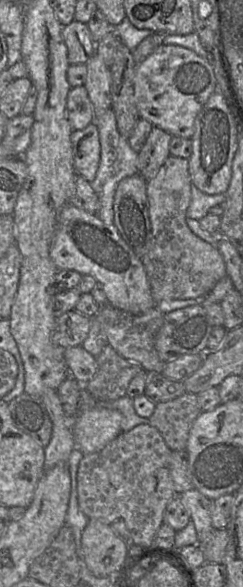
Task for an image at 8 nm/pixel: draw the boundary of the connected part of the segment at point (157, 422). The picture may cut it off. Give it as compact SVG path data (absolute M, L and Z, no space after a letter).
M185 393L173 400L157 403L149 424L160 432L169 449L183 451L190 429L201 412L197 394Z

